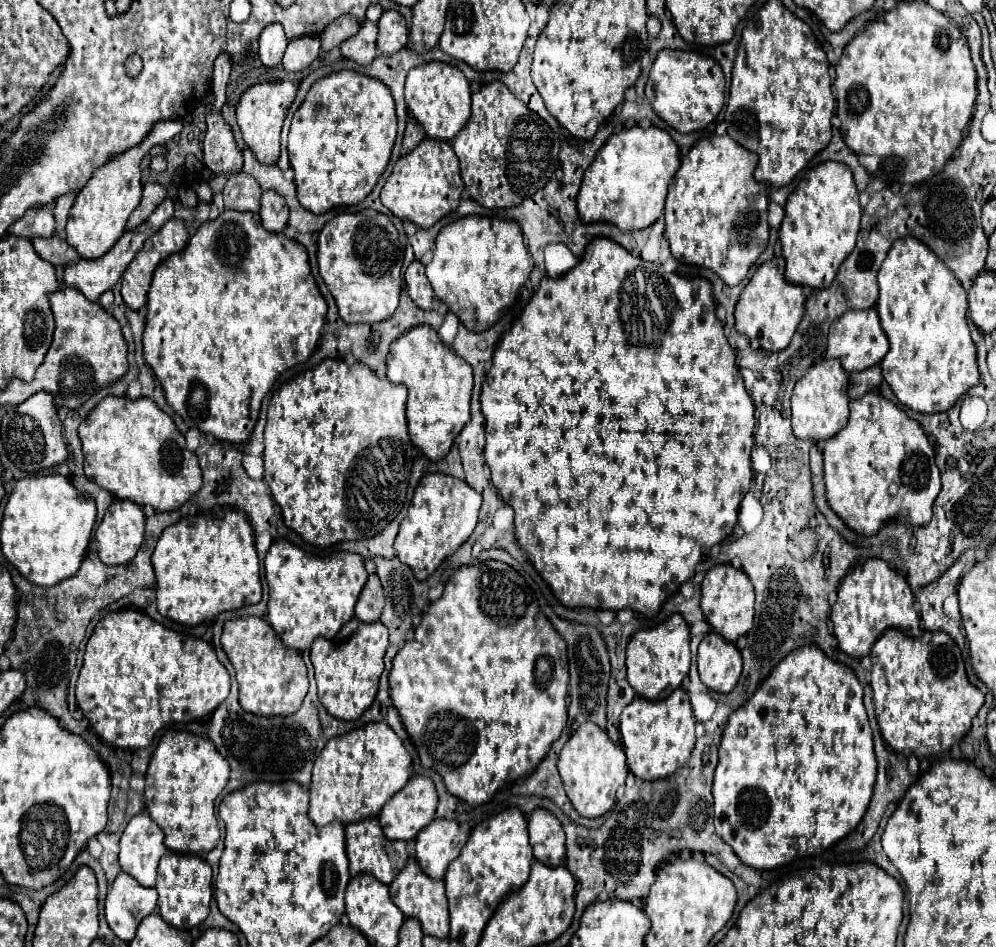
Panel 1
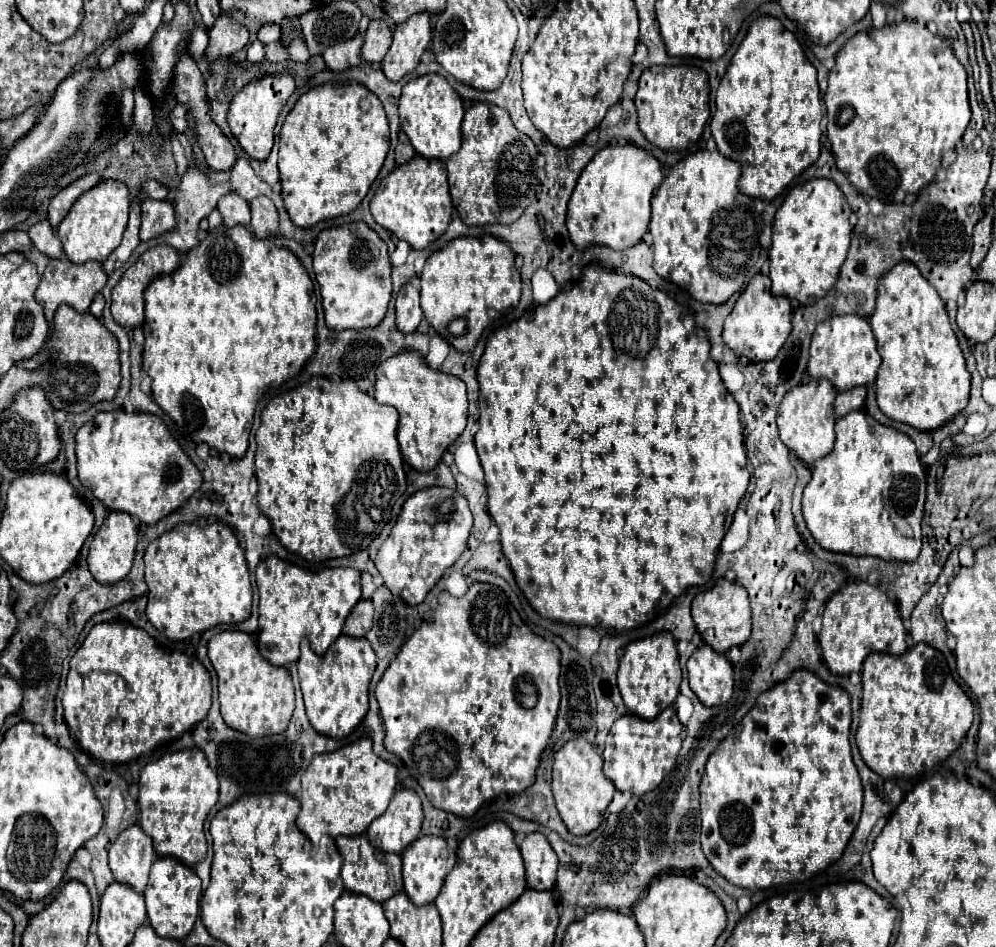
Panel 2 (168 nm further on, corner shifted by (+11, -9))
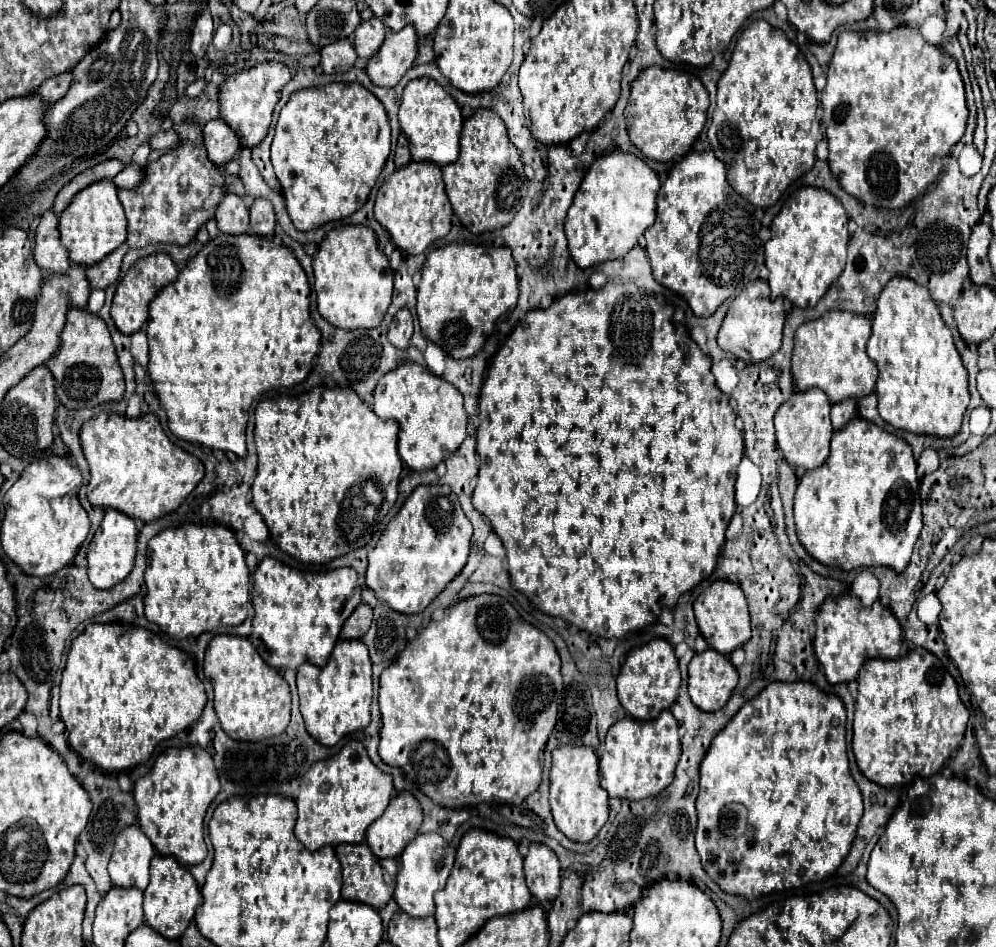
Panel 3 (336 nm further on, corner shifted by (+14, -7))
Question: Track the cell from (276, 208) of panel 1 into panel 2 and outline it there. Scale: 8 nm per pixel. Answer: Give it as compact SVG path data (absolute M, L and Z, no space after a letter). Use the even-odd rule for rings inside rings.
M255 197L249 205L251 205L251 215L253 215L251 231L259 239L275 237L277 227L279 227L279 219L277 219L277 209L275 209L273 201L267 197Z

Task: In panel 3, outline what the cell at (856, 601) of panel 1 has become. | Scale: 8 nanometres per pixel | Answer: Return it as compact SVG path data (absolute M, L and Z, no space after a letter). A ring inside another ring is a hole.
M846 593L838 597L828 597L818 609L814 651L830 683L844 683L856 679L858 669L866 659L872 657L898 659L900 649L902 649L900 623L894 617L894 613L880 601L874 601L872 607L864 607L858 595Z

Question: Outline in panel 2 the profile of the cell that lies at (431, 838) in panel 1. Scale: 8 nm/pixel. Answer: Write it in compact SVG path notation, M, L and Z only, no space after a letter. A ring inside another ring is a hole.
M427 835L419 837L403 853L403 891L419 907L433 903L453 865L455 865L455 851L449 849L443 837L427 837Z

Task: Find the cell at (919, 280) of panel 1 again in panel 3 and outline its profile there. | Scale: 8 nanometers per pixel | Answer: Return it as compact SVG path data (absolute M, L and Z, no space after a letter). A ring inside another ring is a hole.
M894 277L886 283L878 297L878 305L872 317L872 337L868 341L868 355L878 365L878 411L884 421L888 421L896 429L912 431L918 435L936 435L936 437L952 437L960 431L962 415L970 403L968 395L968 375L962 365L962 359L954 347L954 339L950 329L946 327L938 305L932 301L930 291L908 279Z

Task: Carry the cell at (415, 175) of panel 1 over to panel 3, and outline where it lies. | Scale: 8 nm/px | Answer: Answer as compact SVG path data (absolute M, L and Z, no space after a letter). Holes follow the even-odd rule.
M410 161L406 167L396 169L378 189L376 205L374 205L374 217L376 221L390 233L394 245L410 255L420 255L430 243L436 239L442 239L450 233L452 227L452 205L448 201L448 195L444 191L442 183L442 167L434 165L432 161Z

